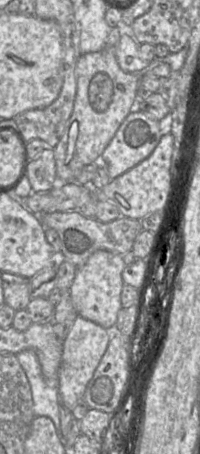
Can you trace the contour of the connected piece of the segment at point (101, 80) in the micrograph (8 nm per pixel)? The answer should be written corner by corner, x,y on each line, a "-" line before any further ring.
115,45
101,51
80,55
75,67
77,91
72,114
64,133
53,148
56,160
56,172
59,183
76,182
80,170
100,156
114,137
121,123
136,107
136,92
140,77
157,76
165,78
171,73
167,63
139,72
126,72
118,64

